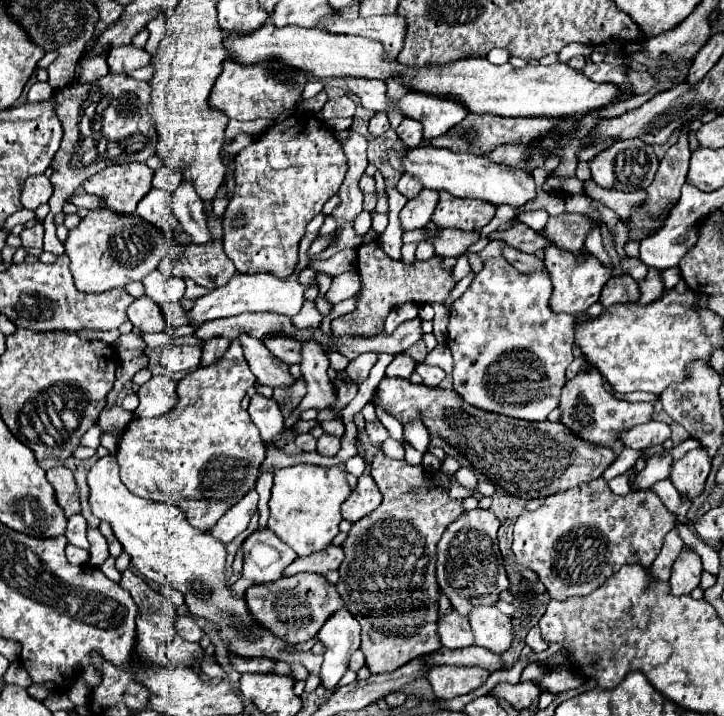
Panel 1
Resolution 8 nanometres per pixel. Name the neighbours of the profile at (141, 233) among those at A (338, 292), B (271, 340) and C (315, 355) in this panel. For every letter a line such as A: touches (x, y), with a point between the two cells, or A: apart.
A: apart
B: apart
C: apart

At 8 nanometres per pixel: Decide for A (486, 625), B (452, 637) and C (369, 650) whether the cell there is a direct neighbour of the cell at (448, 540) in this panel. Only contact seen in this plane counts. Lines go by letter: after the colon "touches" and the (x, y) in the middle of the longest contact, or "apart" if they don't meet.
A: touches (479, 604)
B: touches (458, 611)
C: touches (436, 549)

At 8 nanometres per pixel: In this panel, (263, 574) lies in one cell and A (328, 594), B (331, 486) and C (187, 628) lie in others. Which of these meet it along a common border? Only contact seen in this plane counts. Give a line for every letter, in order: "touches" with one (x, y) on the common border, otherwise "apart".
A: touches (270, 582)
B: touches (283, 540)
C: apart

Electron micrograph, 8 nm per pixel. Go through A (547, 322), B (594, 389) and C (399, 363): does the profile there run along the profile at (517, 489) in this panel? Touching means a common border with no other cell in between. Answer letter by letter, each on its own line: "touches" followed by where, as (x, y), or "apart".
A: touches (493, 411)
B: touches (586, 441)
C: touches (396, 377)

